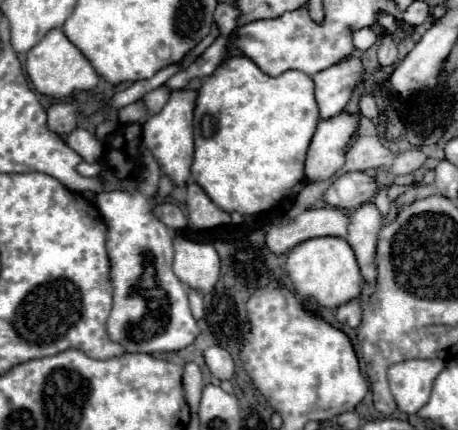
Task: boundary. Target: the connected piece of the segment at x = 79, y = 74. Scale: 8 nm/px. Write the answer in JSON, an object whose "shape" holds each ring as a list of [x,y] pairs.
{"shape":[[[58,28],[50,30],[42,38],[42,42],[38,42],[28,52],[28,56],[26,56],[26,72],[28,72],[34,88],[40,94],[44,94],[46,98],[50,98],[52,102],[58,102],[58,100],[64,100],[64,98],[72,98],[74,92],[88,92],[88,90],[96,88],[96,84],[100,80],[96,70],[82,56],[82,52]]]}

